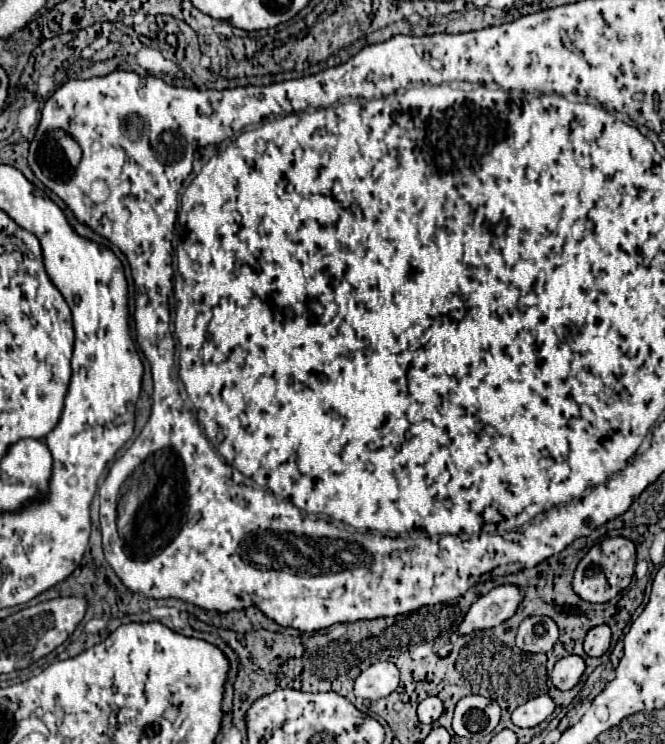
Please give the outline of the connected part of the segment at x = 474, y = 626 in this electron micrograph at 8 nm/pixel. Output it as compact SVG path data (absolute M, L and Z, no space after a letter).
M502 584L492 588L488 594L480 596L468 610L464 622L460 624L460 634L470 634L474 630L494 628L514 616L522 602L522 590L514 584Z

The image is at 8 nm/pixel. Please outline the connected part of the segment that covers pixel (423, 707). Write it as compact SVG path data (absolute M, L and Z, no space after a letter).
M428 696L418 704L418 718L422 724L432 724L444 712L442 700L438 696Z

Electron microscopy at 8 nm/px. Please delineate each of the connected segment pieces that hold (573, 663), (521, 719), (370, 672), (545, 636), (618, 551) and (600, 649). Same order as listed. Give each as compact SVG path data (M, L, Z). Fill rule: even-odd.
M570 654L570 656L560 658L554 664L554 670L552 670L550 678L552 678L552 684L558 690L570 690L578 684L582 672L584 672L584 660L576 654Z
M542 694L538 698L532 698L526 704L518 706L512 712L512 722L520 728L532 728L532 726L544 722L554 712L554 708L556 708L556 702L548 694Z
M376 662L354 680L354 694L366 700L380 700L398 688L398 668L392 662Z
M548 616L524 618L516 632L516 646L524 652L550 652L558 640L558 626Z
M608 538L596 546L590 548L590 552L580 560L576 572L574 572L574 592L586 600L586 602L608 602L614 596L618 596L628 584L632 582L634 576L634 564L636 564L636 548L634 544L624 538Z
M606 624L594 626L584 638L584 652L588 656L602 656L610 648L610 628Z

